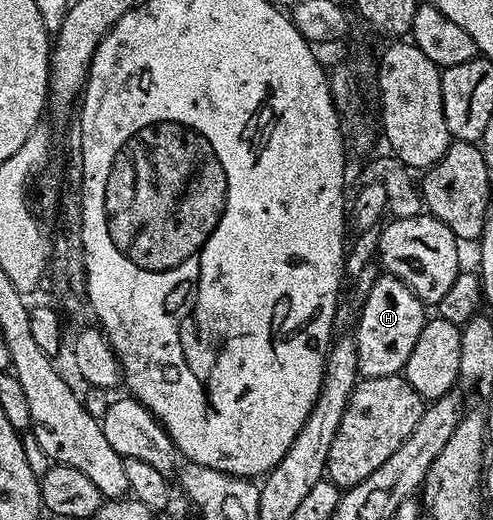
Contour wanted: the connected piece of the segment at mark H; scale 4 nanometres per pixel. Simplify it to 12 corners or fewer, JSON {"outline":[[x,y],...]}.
{"outline":[[379,275],[355,331],[360,378],[406,370],[423,302]]}

